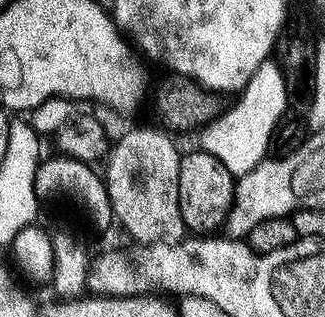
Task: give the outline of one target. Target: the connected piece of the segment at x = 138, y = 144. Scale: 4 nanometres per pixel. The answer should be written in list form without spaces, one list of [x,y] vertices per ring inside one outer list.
[[[129,130],[118,142],[116,139],[107,155],[109,167],[103,170],[103,177],[119,226],[121,222],[122,228],[137,244],[162,242],[162,247],[168,248],[182,241],[187,231],[179,212],[181,154],[168,138],[170,135],[161,130]]]

